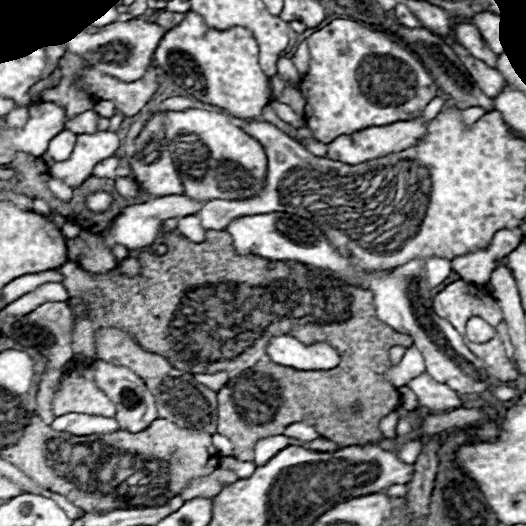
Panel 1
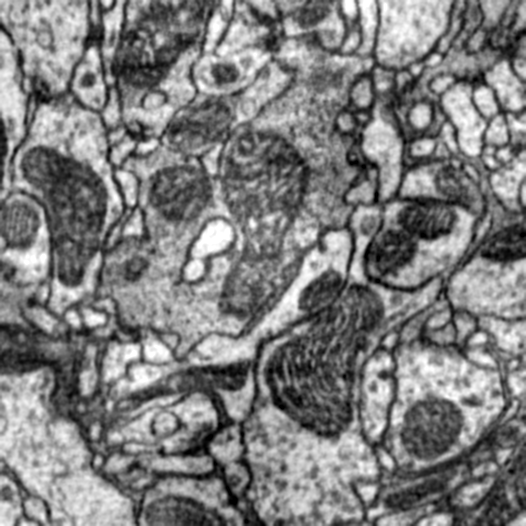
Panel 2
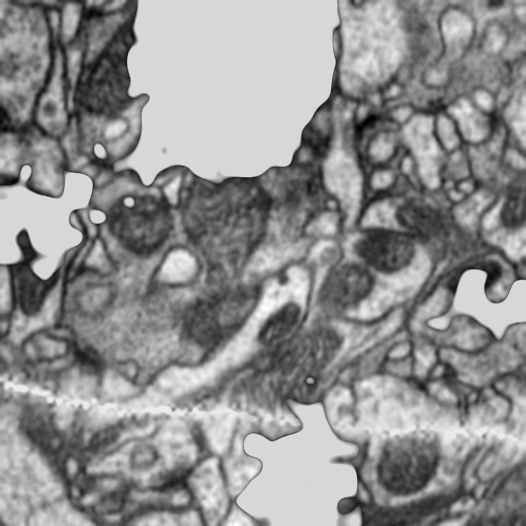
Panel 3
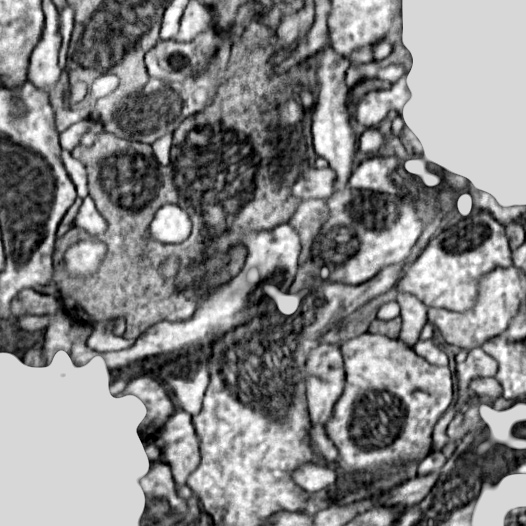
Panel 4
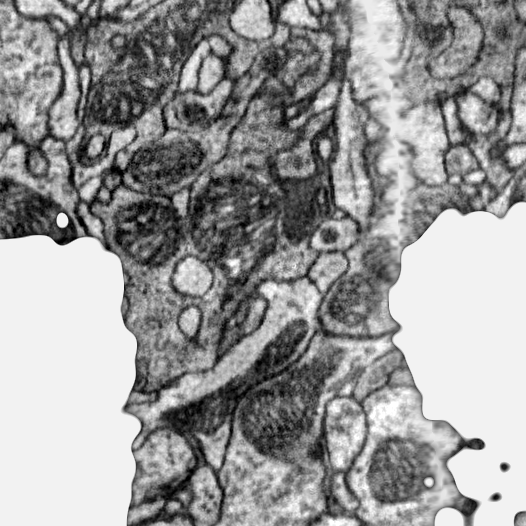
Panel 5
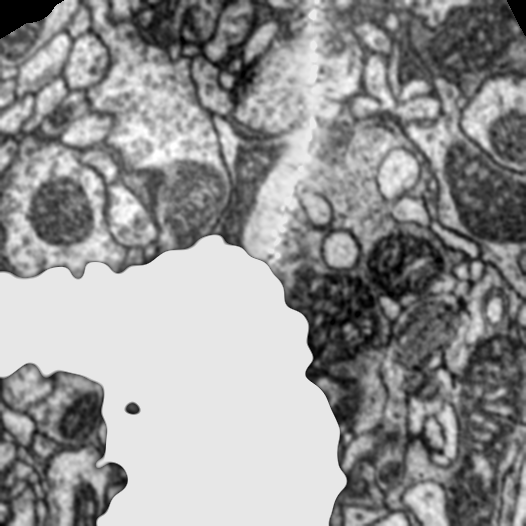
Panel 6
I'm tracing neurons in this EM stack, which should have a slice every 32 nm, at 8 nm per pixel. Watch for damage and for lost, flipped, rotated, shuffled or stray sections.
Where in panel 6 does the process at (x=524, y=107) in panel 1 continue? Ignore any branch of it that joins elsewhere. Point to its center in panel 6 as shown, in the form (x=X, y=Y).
(x=86, y=66)

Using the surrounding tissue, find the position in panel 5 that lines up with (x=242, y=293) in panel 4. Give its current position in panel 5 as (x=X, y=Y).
(x=263, y=346)

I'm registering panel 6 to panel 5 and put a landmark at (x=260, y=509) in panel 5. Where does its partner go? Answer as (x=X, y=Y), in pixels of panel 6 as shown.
(x=158, y=108)

